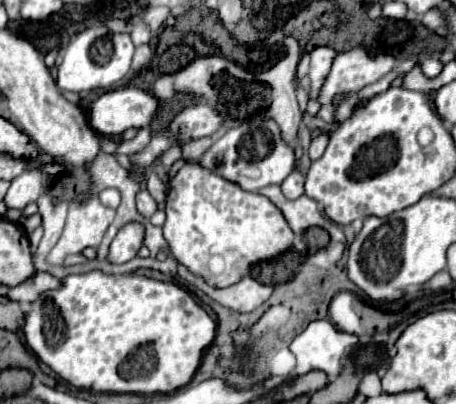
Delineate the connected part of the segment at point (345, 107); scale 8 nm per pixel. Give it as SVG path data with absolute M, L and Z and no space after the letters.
M353 96L353 98L349 98L347 102L343 102L337 110L335 110L335 116L333 116L333 122L335 124L339 124L341 120L345 120L351 112L353 112L353 106L357 106L357 102L359 102L359 96Z

